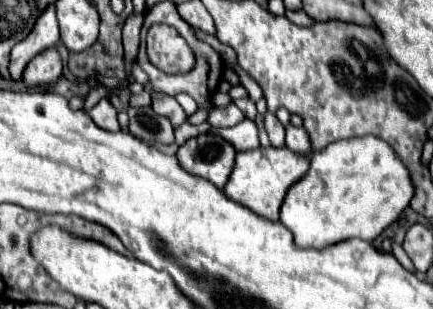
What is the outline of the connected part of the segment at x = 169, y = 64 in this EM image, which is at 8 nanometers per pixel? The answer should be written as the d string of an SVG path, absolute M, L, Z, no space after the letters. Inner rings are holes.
M153 25L147 33L146 49L149 61L163 73L189 73L195 67L191 47L171 26Z

